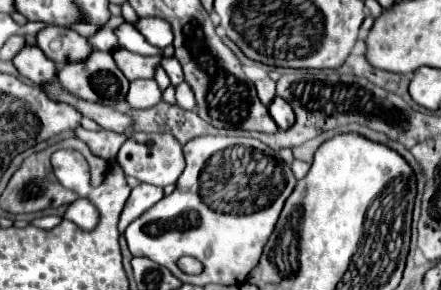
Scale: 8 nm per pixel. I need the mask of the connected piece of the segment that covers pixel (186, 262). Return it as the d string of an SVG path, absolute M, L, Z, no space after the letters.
M181 257L179 261L177 261L178 267L186 273L186 268L188 269L188 273L191 274L199 274L203 270L202 263L199 263L195 257Z

